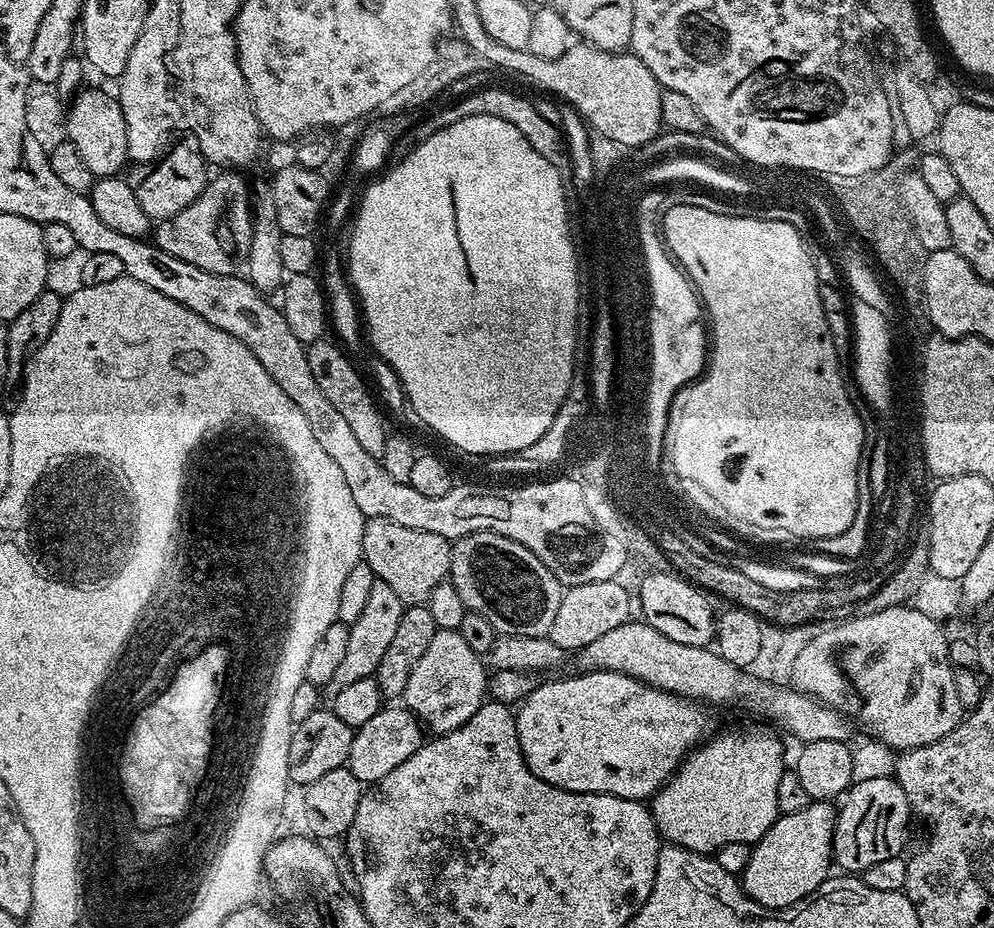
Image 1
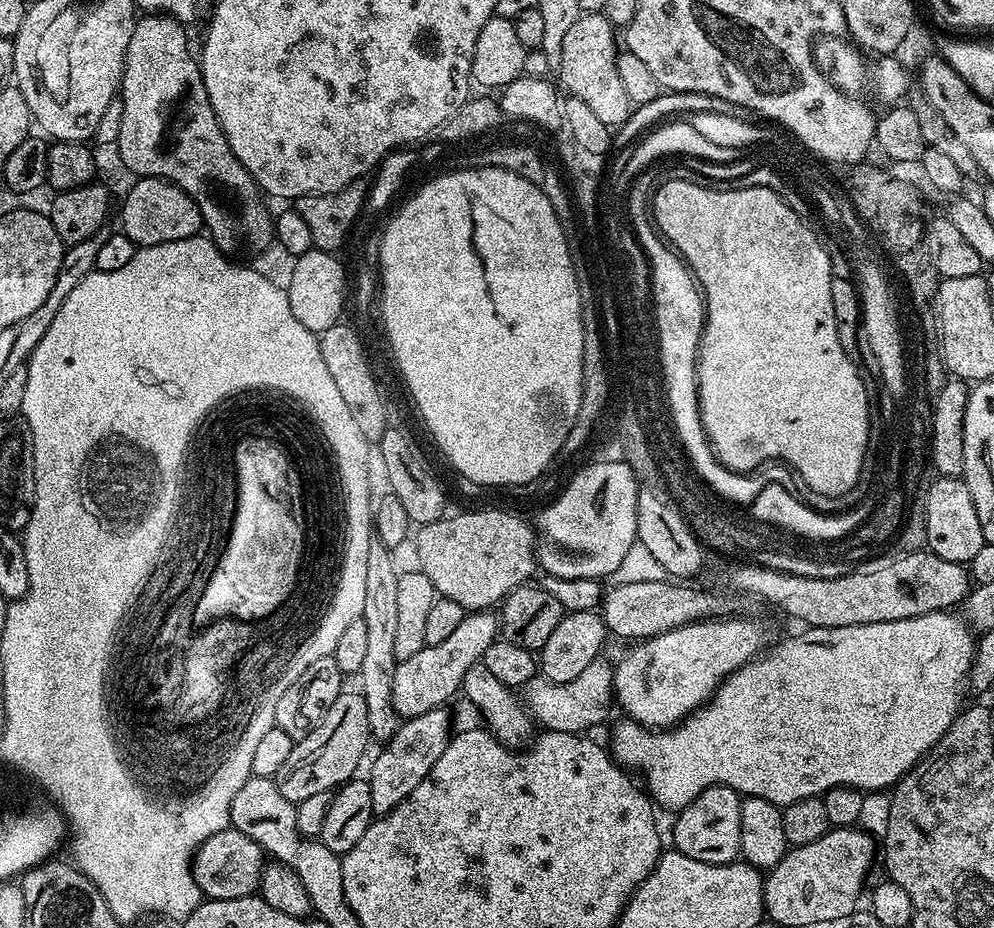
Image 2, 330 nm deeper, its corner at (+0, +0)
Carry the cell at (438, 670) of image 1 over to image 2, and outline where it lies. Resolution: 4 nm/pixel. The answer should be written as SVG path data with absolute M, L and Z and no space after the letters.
M447 707L426 710L414 718L404 720L392 739L383 745L372 764L372 773L366 776L370 786L370 802L377 817L384 816L398 806L430 774L434 762L442 758L448 741L453 735L452 718Z

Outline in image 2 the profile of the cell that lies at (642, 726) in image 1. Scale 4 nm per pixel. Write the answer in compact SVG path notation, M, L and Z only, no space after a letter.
M949 610L946 612L931 612L930 614L922 614L918 618L902 618L901 620L887 620L886 622L870 622L862 626L838 626L837 628L810 628L805 627L804 632L800 632L797 636L792 636L789 640L784 640L781 644L773 643L763 654L744 664L741 668L737 668L734 674L730 674L726 679L721 682L719 688L712 696L709 703L705 704L703 708L697 708L695 712L691 712L685 720L680 721L679 724L667 730L653 730L645 728L643 724L637 724L635 720L627 718L621 719L621 724L617 726L612 732L612 744L610 743L610 752L614 757L617 764L623 766L625 769L633 770L632 768L640 768L642 775L648 779L646 783L646 791L653 801L661 809L669 808L672 814L685 808L690 802L694 802L694 798L698 798L698 794L702 794L702 790L706 790L715 784L721 784L727 788L732 788L735 792L740 793L741 797L753 796L754 798L766 798L766 802L771 804L793 804L794 802L802 802L802 798L810 798L811 796L823 797L825 792L829 792L832 788L838 786L846 786L847 788L859 788L863 793L878 792L881 790L888 790L895 786L900 779L907 774L912 767L915 766L930 749L938 742L938 738L942 738L942 734L946 734L946 730L950 730L950 726L954 722L954 718L962 711L962 703L960 704L960 695L966 692L966 685L968 683L968 671L972 665L972 659L976 653L977 641L974 639L973 629L970 627L967 619L963 615L957 614L955 611Z

